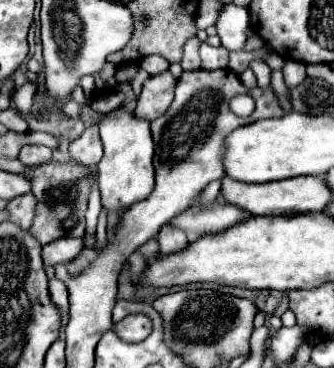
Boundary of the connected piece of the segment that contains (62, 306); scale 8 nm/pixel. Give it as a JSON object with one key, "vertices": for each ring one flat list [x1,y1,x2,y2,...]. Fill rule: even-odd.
{"vertices":[[52,279,50,281,50,295,52,295,54,305,60,311,66,311,68,309,68,291,66,291,66,285,62,281,58,281,58,279]]}

